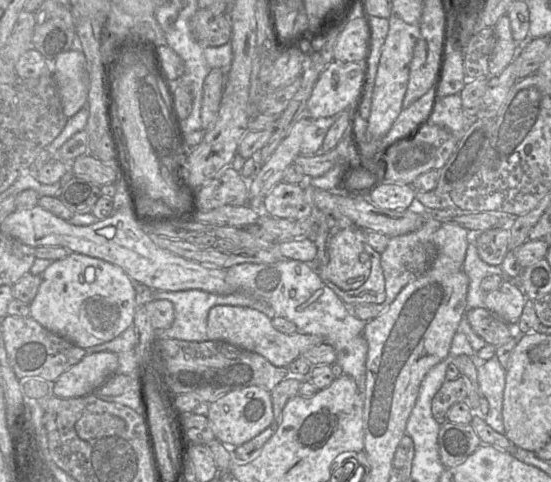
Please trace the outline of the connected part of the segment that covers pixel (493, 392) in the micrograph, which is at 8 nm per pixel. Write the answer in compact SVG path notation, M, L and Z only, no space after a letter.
M494 355L477 368L480 390L489 404L489 411L484 421L500 434L505 433L502 416L502 404L505 388L506 370Z

